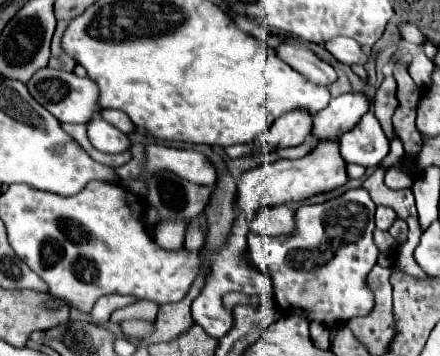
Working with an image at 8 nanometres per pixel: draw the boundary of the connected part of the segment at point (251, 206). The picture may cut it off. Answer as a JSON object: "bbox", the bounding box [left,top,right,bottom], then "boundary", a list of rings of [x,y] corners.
{"bbox":[237,140,349,216],"boundary":[[[319,140],[317,146],[297,160],[275,160],[267,164],[259,164],[243,174],[237,190],[237,208],[239,216],[251,216],[265,204],[283,204],[283,202],[299,202],[317,192],[327,192],[337,186],[343,186],[349,180],[347,164],[339,154],[339,140]]]}

